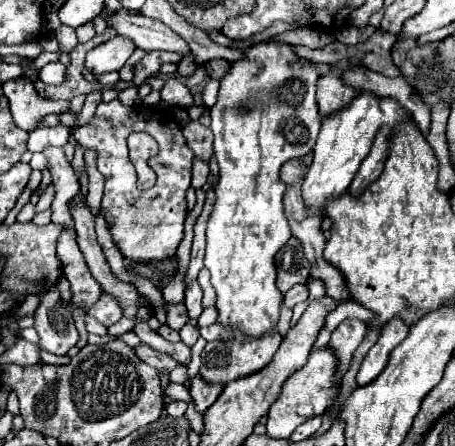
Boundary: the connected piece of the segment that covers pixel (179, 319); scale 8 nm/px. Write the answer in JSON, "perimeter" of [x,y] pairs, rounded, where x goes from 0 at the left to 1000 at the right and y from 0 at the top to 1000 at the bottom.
{"perimeter":[[[402,677],[393,682],[363,682],[363,700],[367,700],[367,731],[376,731],[380,740],[398,740],[411,722],[415,722],[415,709],[411,709],[411,691]]]}

